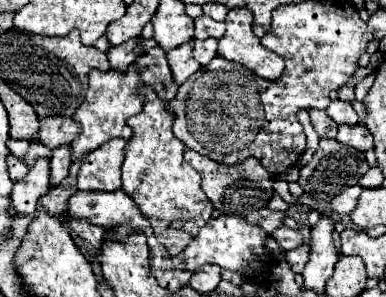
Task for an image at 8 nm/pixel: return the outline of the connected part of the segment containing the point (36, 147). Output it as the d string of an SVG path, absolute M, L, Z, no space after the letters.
M33 142L33 144L31 144L31 148L29 148L29 152L25 154L25 160L23 160L23 162L29 166L29 164L33 164L33 160L35 160L37 156L51 156L51 152L49 152L43 144Z

